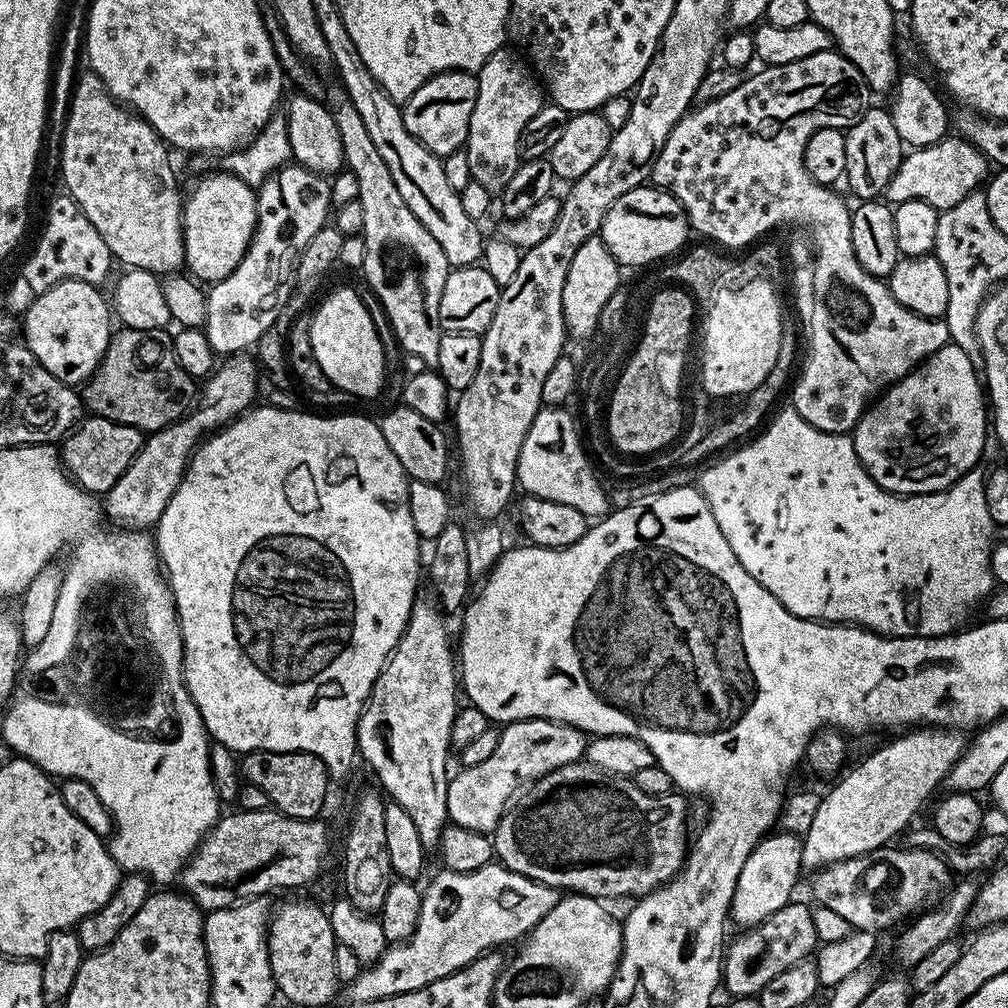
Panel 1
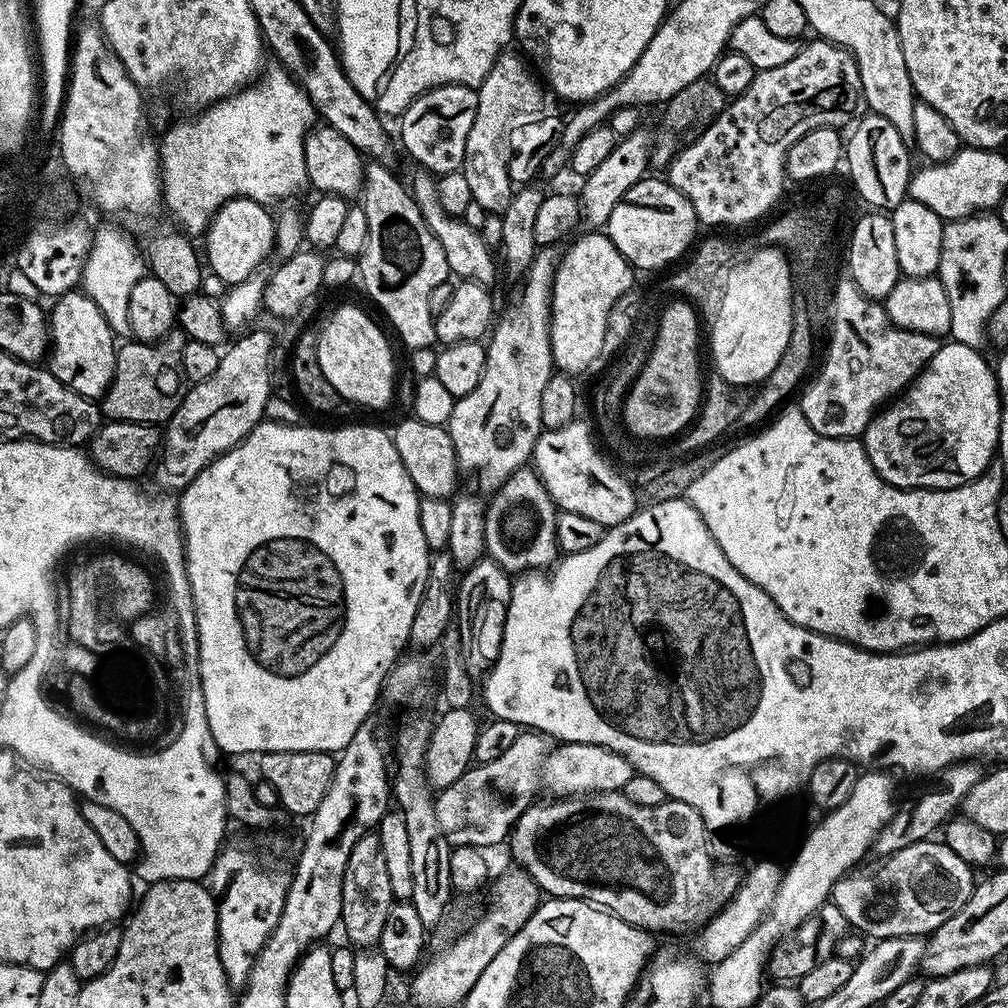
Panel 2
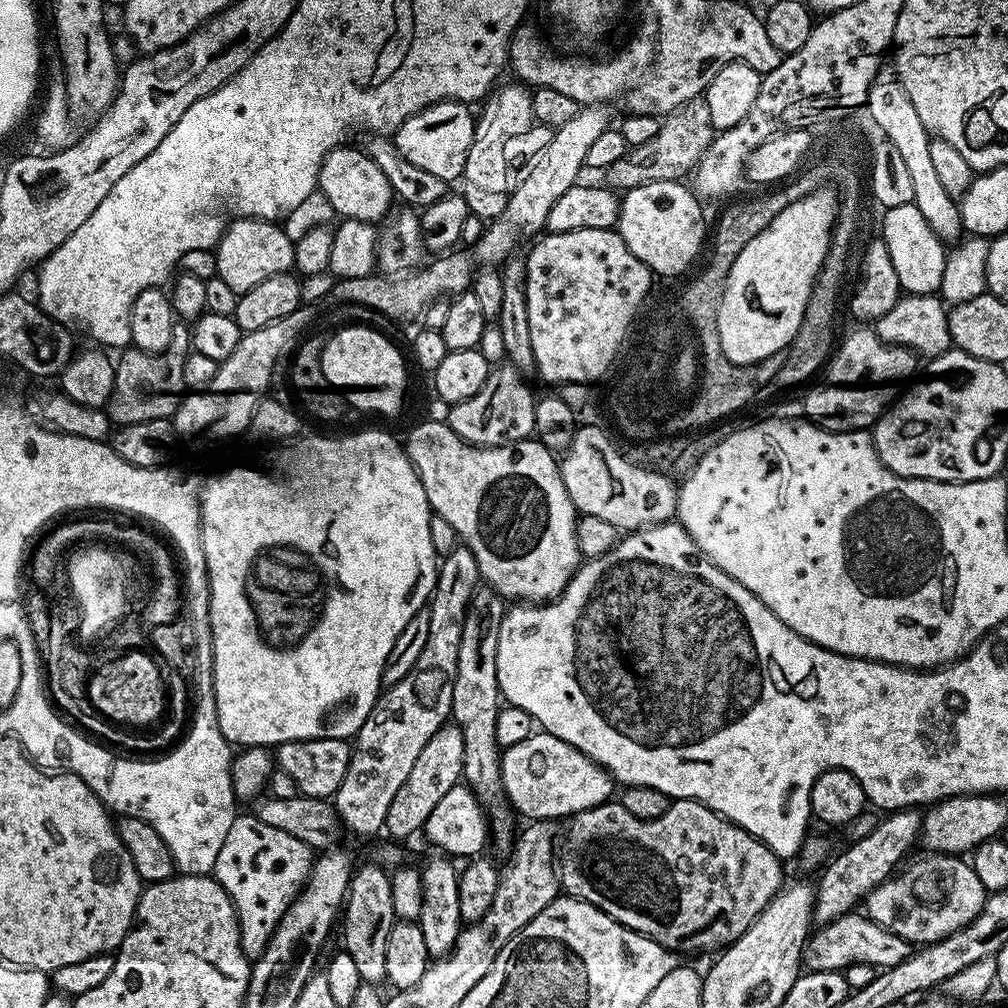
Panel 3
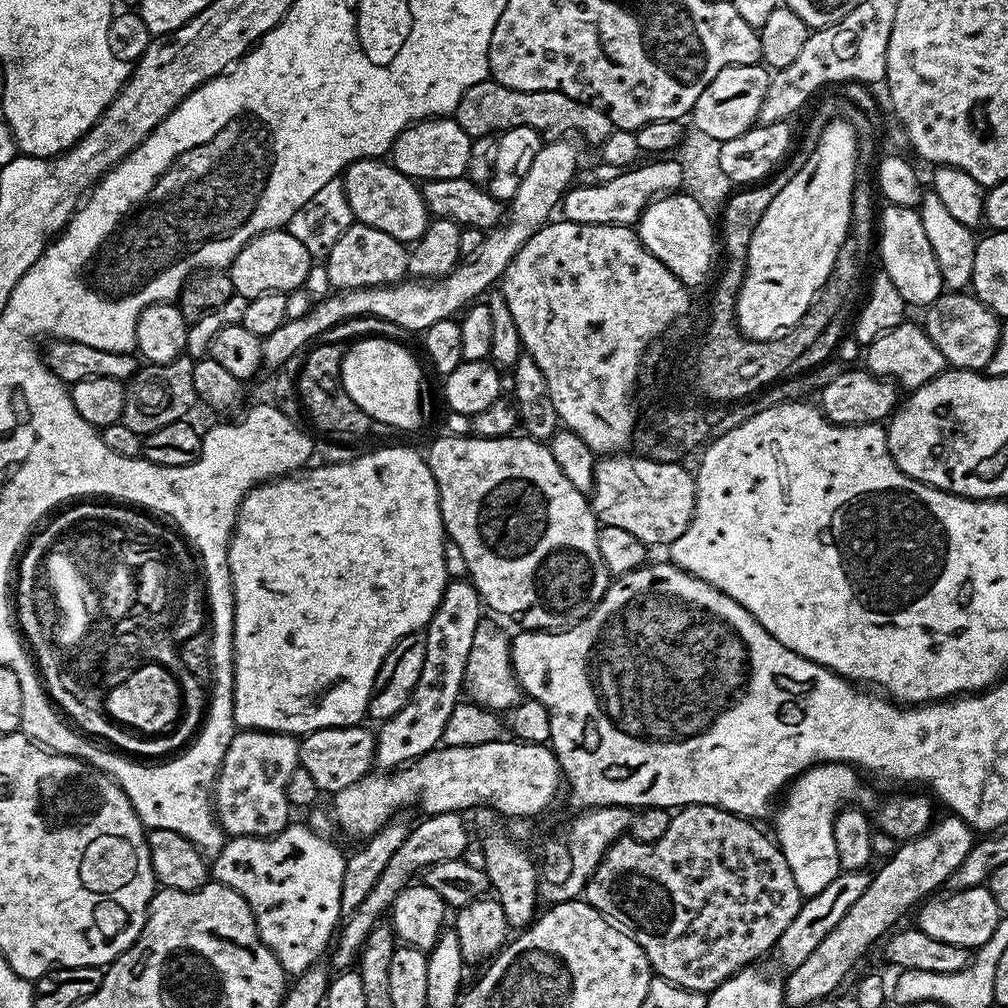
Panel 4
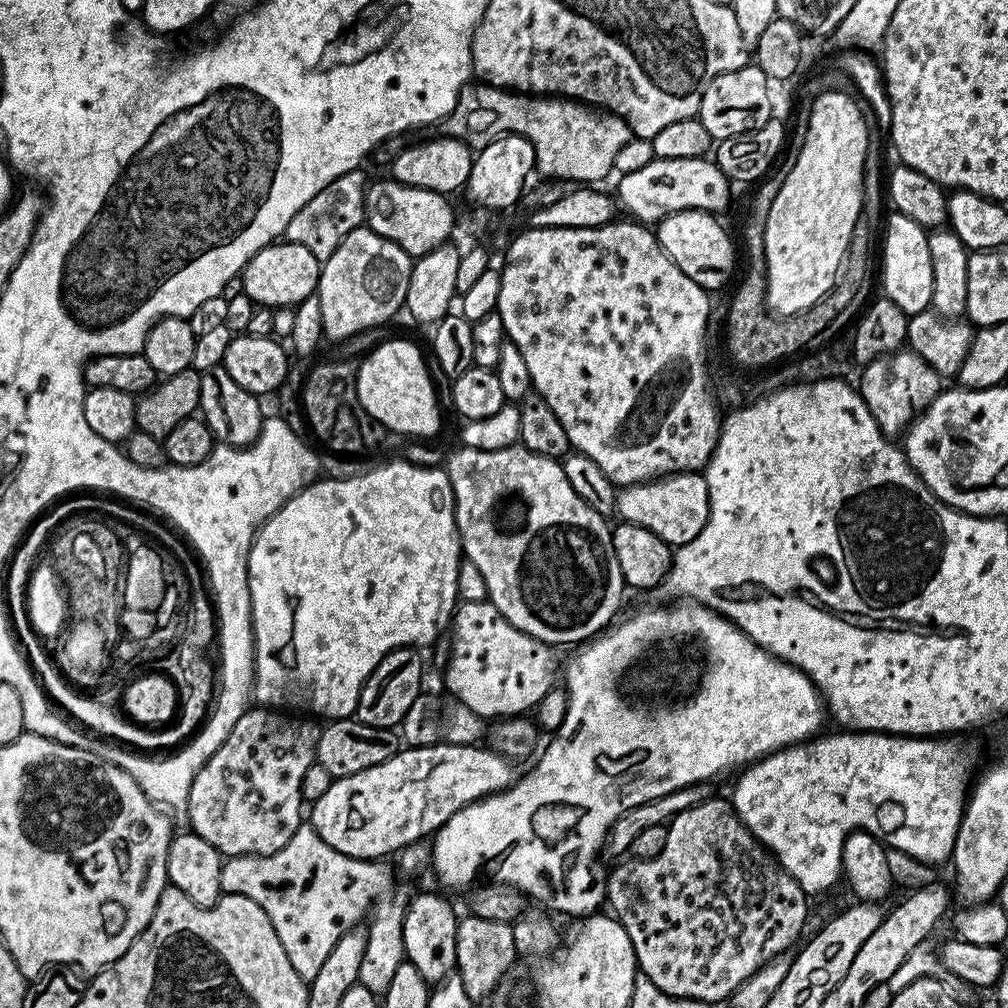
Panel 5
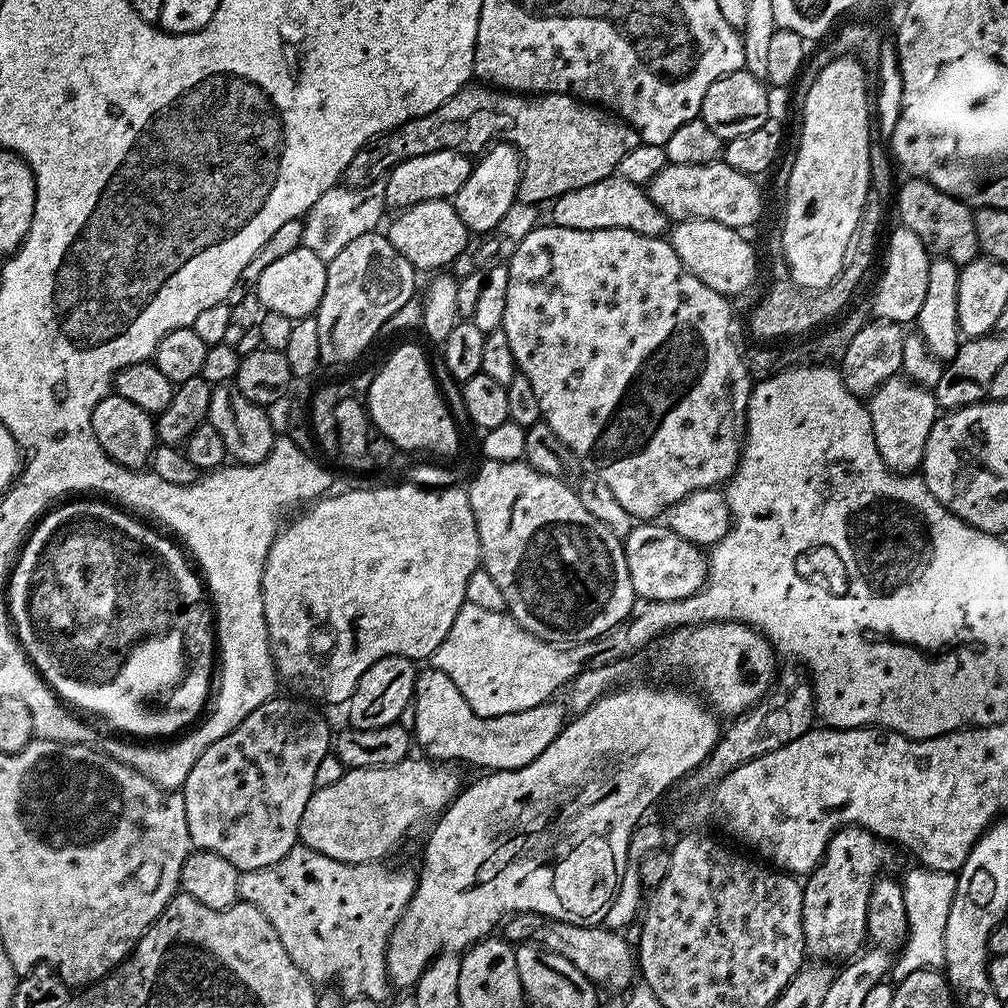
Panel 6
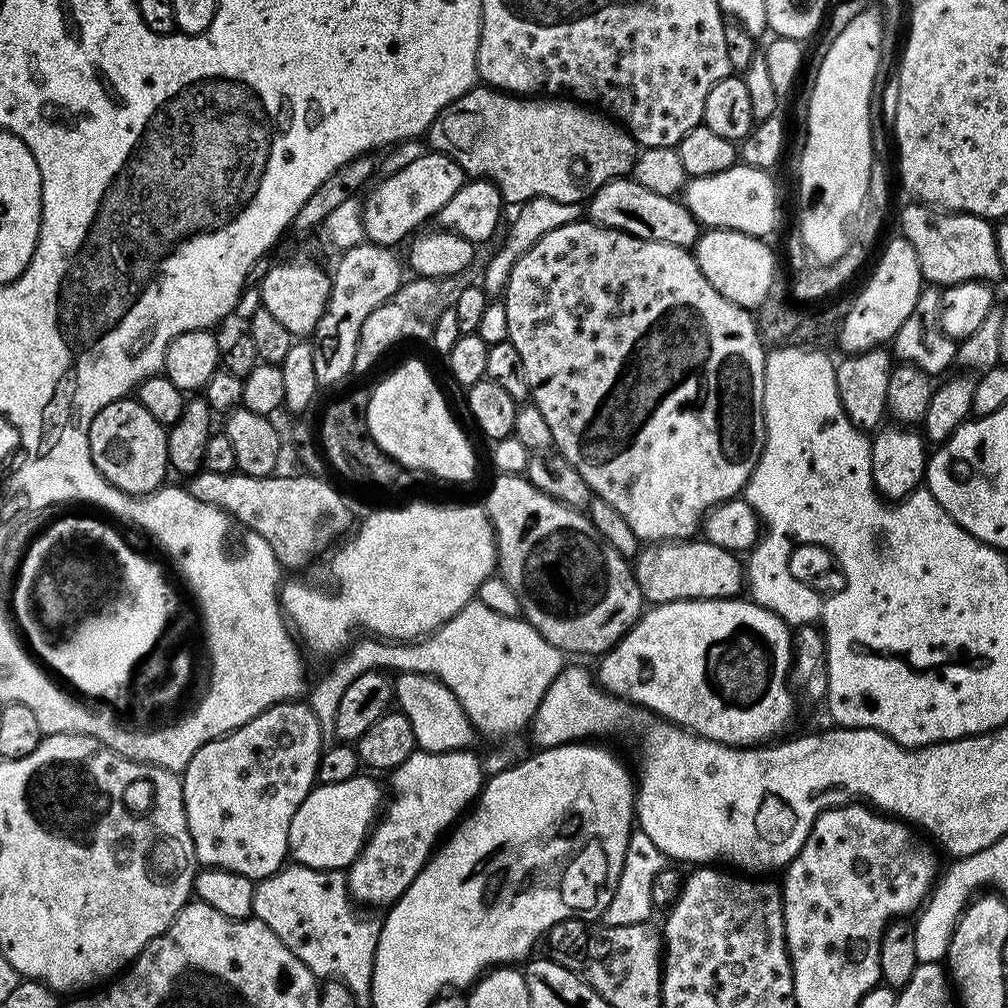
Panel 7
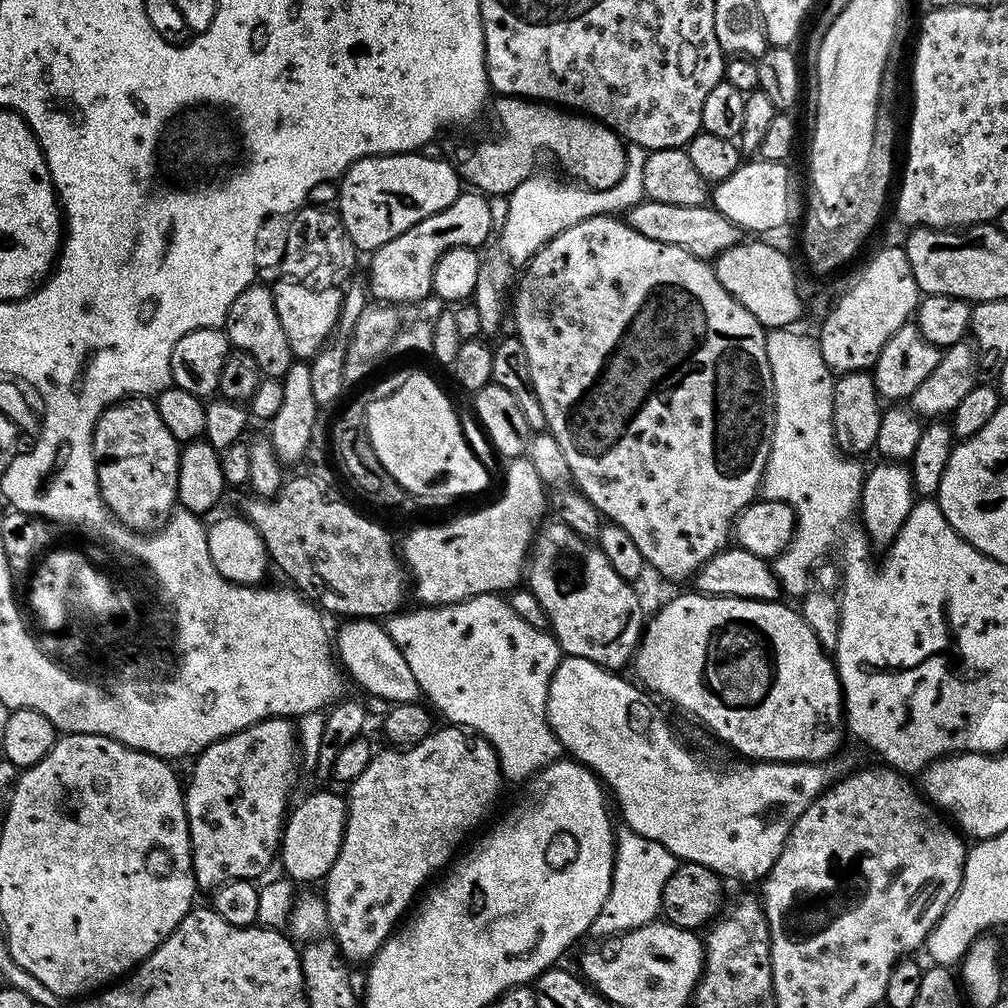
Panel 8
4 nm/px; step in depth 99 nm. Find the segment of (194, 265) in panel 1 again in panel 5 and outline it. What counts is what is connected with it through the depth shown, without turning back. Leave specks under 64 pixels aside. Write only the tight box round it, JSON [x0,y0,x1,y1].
[242,242,322,309]

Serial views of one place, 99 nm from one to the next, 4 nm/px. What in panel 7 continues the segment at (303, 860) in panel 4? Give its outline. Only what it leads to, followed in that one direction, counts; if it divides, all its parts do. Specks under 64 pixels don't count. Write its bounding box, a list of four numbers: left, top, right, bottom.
[252,863,380,1002]

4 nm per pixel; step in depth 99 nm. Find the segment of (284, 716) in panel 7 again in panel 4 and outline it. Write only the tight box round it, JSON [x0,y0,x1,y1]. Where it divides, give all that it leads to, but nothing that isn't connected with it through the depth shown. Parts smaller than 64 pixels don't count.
[214,730,300,837]

